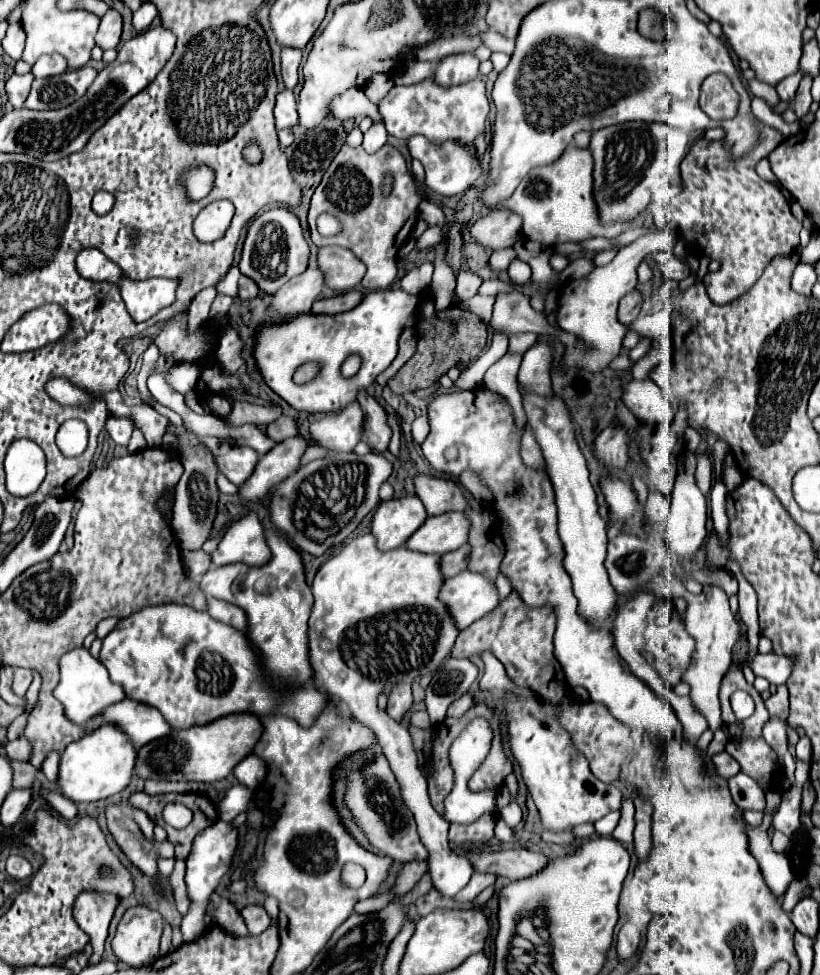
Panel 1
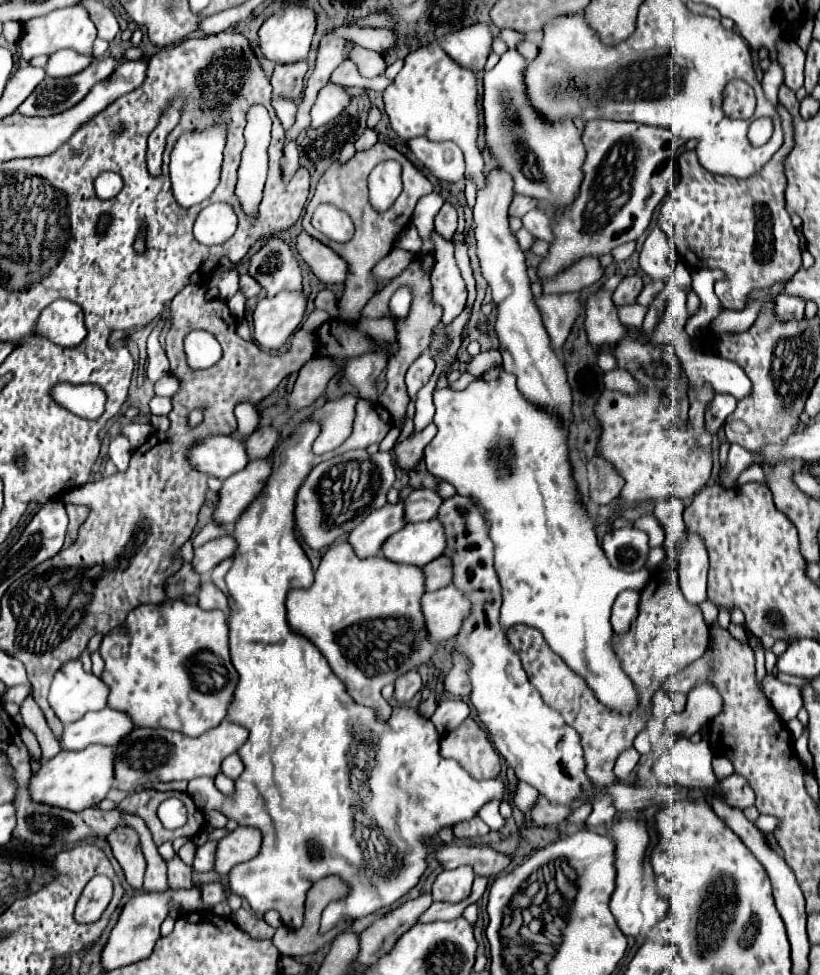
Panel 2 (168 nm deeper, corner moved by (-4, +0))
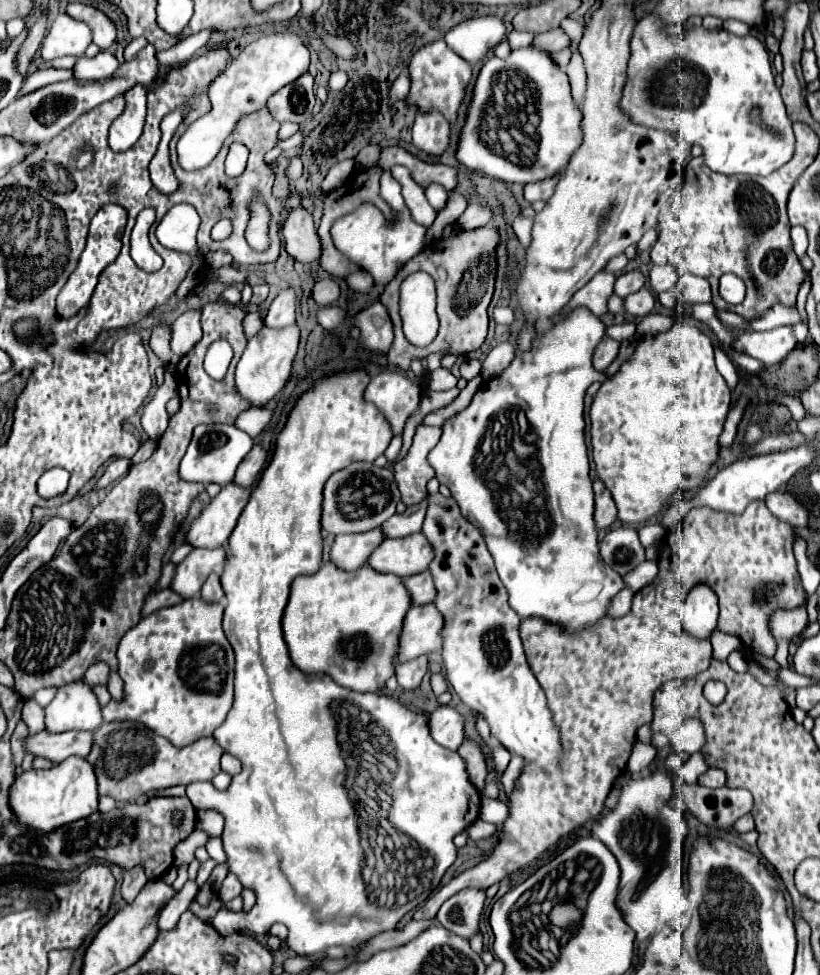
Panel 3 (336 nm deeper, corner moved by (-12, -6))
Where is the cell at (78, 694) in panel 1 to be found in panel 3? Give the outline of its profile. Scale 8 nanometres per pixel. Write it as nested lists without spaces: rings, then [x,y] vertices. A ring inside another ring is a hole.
[[[84,680],[58,688],[54,700],[46,706],[46,730],[52,732],[94,732],[102,722],[100,702],[92,686],[88,686]]]

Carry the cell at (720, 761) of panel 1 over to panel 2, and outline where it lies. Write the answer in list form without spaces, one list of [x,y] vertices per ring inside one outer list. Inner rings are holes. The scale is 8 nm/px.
[[[714,758],[712,760],[712,770],[714,770],[714,774],[716,774],[716,778],[726,778],[726,776],[730,776],[732,772],[734,772],[734,768],[732,768],[732,762],[728,760],[728,758]]]

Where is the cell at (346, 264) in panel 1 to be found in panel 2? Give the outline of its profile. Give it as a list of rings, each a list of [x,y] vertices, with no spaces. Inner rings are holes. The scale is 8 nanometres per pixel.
[[[304,230],[296,236],[296,250],[300,258],[310,266],[314,276],[322,280],[324,284],[344,284],[346,278],[346,262],[336,256],[334,250],[330,250],[326,244],[318,242],[316,238],[308,236]]]

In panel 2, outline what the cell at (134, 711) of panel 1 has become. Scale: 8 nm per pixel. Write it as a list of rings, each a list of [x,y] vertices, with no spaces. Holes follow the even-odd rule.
[[[112,708],[88,712],[82,720],[66,724],[58,738],[60,750],[80,750],[90,744],[116,746],[128,732],[134,730],[132,720]]]

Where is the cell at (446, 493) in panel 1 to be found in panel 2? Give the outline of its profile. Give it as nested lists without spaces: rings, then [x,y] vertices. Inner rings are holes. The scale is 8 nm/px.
[[[428,488],[412,490],[408,500],[404,500],[406,522],[432,520],[438,514],[440,504],[442,504],[442,498],[434,490],[428,490]]]

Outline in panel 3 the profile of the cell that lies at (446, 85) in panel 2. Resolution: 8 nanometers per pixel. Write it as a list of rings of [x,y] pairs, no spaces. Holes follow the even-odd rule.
[[[438,40],[414,52],[408,64],[408,74],[410,74],[410,92],[406,96],[406,106],[424,114],[438,112],[450,124],[454,124],[458,120],[458,110],[466,96],[466,86],[472,78],[472,66],[464,62],[458,54],[454,54],[444,40]]]

